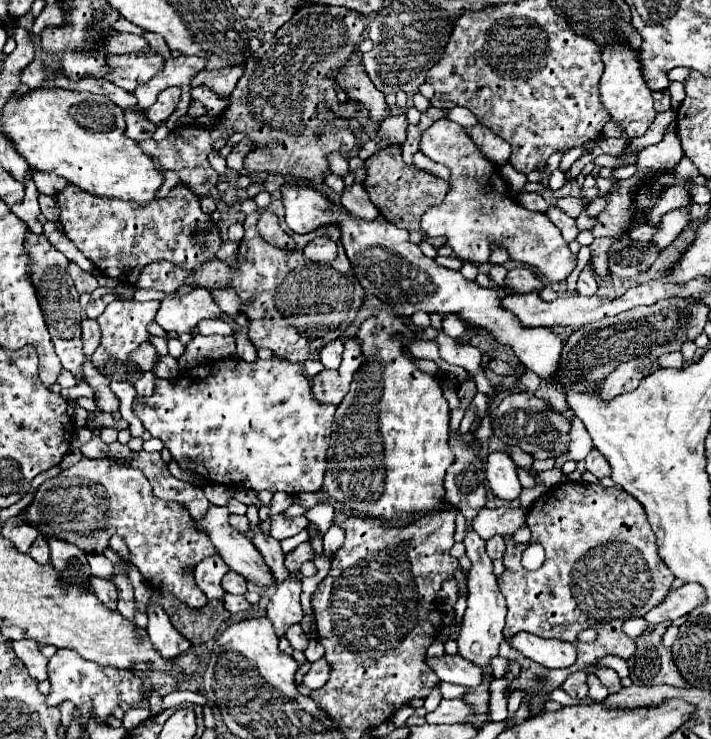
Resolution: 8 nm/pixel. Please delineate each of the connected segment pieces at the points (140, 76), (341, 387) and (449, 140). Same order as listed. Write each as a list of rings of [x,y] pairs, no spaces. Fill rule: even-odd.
[[[152,49],[108,55],[106,63],[112,69],[112,73],[108,73],[104,79],[126,89],[128,93],[132,93],[138,85],[150,81],[164,67],[164,59]]]
[[[346,339],[344,343],[344,355],[342,355],[342,363],[336,371],[324,369],[320,375],[316,375],[312,379],[312,393],[320,403],[332,403],[338,405],[344,395],[350,389],[352,377],[356,373],[356,369],[362,363],[362,355],[360,355],[360,347],[358,347],[358,339]]]
[[[438,119],[420,135],[420,151],[452,171],[450,191],[444,203],[430,207],[422,217],[422,231],[428,237],[444,235],[456,257],[474,263],[488,263],[492,245],[504,245],[510,259],[534,267],[548,281],[564,281],[574,271],[576,255],[570,253],[560,229],[546,213],[528,211],[510,195],[496,165],[478,151],[464,127],[448,119]]]

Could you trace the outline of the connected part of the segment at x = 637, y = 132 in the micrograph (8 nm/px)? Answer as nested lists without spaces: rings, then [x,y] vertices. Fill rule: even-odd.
[[[624,41],[604,45],[602,61],[606,65],[604,75],[600,79],[600,95],[602,95],[604,107],[610,111],[612,119],[616,123],[622,123],[622,129],[626,131],[628,139],[642,137],[646,133],[646,129],[650,127],[650,123],[654,121],[656,111],[652,107],[652,91],[648,89],[648,85],[642,77],[640,61],[638,61],[634,47],[630,47],[630,43],[624,43]]]

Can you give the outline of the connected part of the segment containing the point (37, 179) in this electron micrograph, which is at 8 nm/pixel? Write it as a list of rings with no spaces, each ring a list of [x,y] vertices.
[[[36,171],[34,173],[34,183],[38,187],[38,193],[44,193],[44,195],[58,195],[66,185],[68,181],[58,177],[58,175],[50,175],[50,173],[40,173]]]

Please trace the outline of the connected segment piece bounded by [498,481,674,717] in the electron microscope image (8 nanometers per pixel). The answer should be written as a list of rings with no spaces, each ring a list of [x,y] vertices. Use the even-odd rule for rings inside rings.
[[[562,481],[534,501],[528,509],[526,523],[532,531],[532,541],[538,541],[544,547],[546,559],[540,569],[526,571],[520,561],[528,543],[516,543],[512,535],[504,537],[506,571],[498,577],[498,587],[506,597],[508,617],[500,657],[520,663],[520,675],[508,683],[504,693],[522,691],[524,695],[536,695],[528,705],[530,717],[534,717],[544,711],[550,693],[560,687],[570,673],[582,671],[606,655],[622,659],[634,655],[634,641],[622,631],[622,625],[626,619],[644,617],[656,607],[668,593],[674,573],[658,555],[656,535],[644,507],[618,487]],[[588,627],[592,627],[598,637],[594,643],[580,643],[578,633]],[[520,631],[574,643],[578,647],[576,663],[568,669],[546,669],[540,663],[530,661],[516,653],[508,641]],[[540,677],[546,681],[538,681]]]

